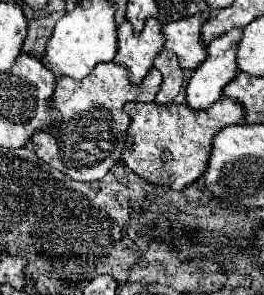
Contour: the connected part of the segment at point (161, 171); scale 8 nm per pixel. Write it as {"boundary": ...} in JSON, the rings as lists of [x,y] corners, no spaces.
{"boundary":[[[230,98],[218,100],[208,110],[192,110],[188,104],[154,104],[154,102],[150,104],[130,102],[124,109],[130,111],[132,117],[132,124],[126,136],[126,148],[122,152],[124,164],[146,182],[164,184],[174,190],[190,186],[204,174],[212,152],[212,138],[216,136],[216,132],[244,120],[242,104]]]}

